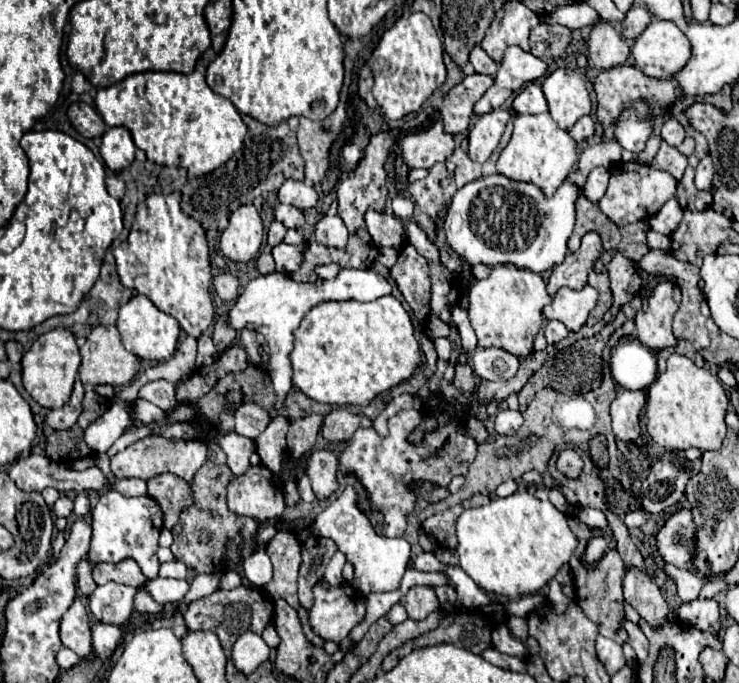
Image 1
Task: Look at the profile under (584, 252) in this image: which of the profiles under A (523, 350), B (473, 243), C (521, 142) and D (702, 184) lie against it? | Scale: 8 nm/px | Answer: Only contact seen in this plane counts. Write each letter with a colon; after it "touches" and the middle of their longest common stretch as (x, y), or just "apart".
A: touches (546, 291)
B: touches (560, 262)
C: apart
D: apart

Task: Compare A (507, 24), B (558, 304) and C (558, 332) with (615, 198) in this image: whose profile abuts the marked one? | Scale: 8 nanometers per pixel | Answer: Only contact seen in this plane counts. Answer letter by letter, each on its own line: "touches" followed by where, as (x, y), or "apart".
A: apart
B: apart
C: apart

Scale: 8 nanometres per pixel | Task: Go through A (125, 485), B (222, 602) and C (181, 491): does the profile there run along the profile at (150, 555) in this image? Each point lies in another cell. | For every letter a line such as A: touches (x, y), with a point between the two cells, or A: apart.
A: touches (128, 496)
B: apart
C: touches (159, 505)

